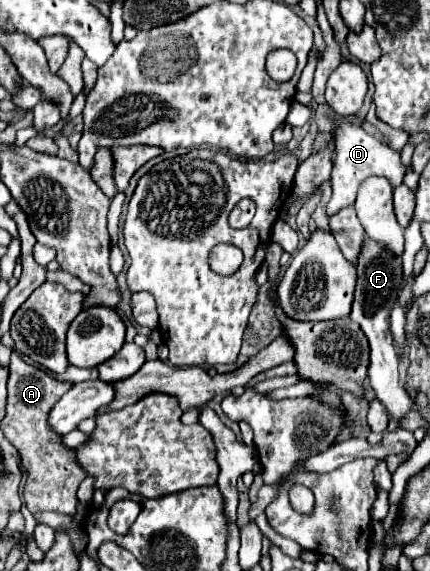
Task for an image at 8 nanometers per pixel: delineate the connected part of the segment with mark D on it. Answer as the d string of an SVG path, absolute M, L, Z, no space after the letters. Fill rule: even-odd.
M329 117L335 123L335 137L337 137L337 145L335 145L335 157L333 157L333 173L331 173L331 187L333 187L333 195L325 207L327 217L335 215L337 211L341 211L343 207L349 207L355 197L357 197L357 189L361 185L361 181L365 181L365 177L369 175L379 175L379 177L387 177L391 181L393 187L403 183L403 175L405 175L405 167L401 163L401 157L397 151L393 151L389 145L383 145L379 139L371 137L369 133L365 133L361 129L361 125L357 123L349 123L345 117Z

